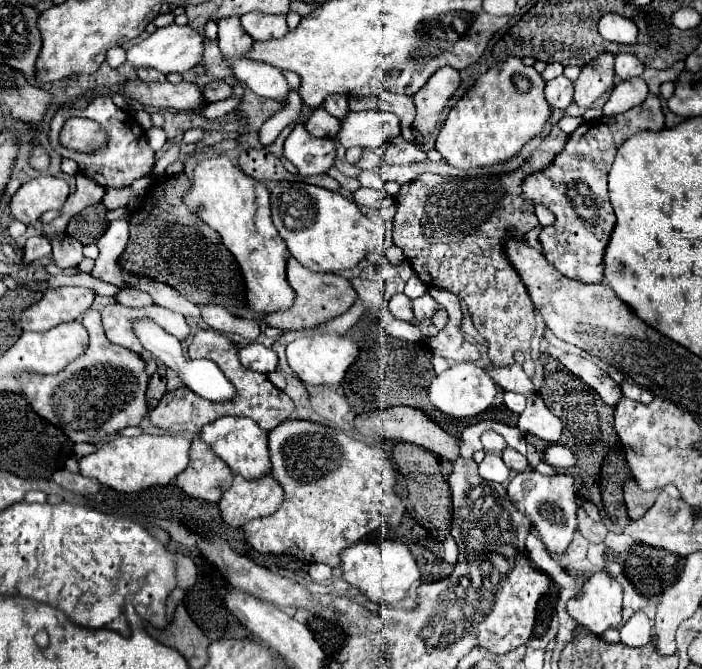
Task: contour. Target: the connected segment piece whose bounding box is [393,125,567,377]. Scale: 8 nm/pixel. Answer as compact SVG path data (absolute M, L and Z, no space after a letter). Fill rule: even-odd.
M553 125L549 135L541 141L541 145L533 151L533 155L519 169L511 173L481 175L481 177L441 177L433 173L423 173L415 181L401 185L401 191L395 197L397 215L393 219L393 243L403 249L413 271L427 287L451 291L467 303L475 329L489 343L487 355L491 367L511 365L511 353L519 349L525 353L525 373L529 377L535 375L535 365L529 355L531 339L535 333L535 309L527 295L527 289L523 287L515 269L507 263L501 247L503 247L503 239L507 237L521 239L523 233L539 225L533 213L533 205L521 197L521 181L527 175L549 165L563 151L565 143L567 143L567 135L557 125Z

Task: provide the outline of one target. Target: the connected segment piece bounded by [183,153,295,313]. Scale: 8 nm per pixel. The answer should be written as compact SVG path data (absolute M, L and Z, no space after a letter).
M225 153L211 155L197 163L191 189L183 195L183 203L187 203L187 209L203 223L215 229L225 247L235 255L245 277L247 303L253 311L271 313L293 305L295 295L285 277L289 251L271 223L269 189L263 183L235 167Z

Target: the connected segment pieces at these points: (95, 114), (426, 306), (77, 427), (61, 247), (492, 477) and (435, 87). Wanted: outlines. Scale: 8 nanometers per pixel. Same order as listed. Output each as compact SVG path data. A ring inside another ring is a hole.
M95 97L93 101L89 101L89 105L85 109L73 109L73 107L63 107L55 113L55 117L51 119L51 131L49 131L49 141L53 145L53 149L63 155L69 157L73 161L79 163L79 171L87 177L91 177L93 181L97 181L99 185L103 185L105 189L109 187L125 187L131 185L135 179L141 179L145 175L149 175L153 163L155 163L155 153L153 149L147 145L147 137L145 131L139 127L139 123L135 121L135 117L123 109L119 109L111 97ZM71 117L85 117L91 119L95 123L101 125L101 129L107 133L107 143L101 149L95 149L93 153L81 153L81 151L73 151L61 145L59 141L59 133L61 127L67 119Z
M425 293L413 301L413 313L417 319L429 319L435 315L437 309L439 309L439 305L429 293Z
M99 311L85 313L81 323L89 331L89 347L83 357L75 359L75 363L57 375L23 373L19 381L37 415L63 429L73 443L97 445L107 437L117 435L121 429L141 423L149 411L145 403L149 379L145 375L145 361L137 353L107 341Z
M61 233L61 235L51 235L49 237L51 245L53 245L53 263L59 269L69 269L69 267L77 267L83 261L83 245L75 239L71 239L69 235Z
M487 453L485 459L479 463L479 475L485 479L485 481L495 481L495 483L503 483L509 479L509 469L507 465L503 463L503 459L495 453Z
M443 67L431 75L431 79L413 95L417 117L415 125L423 135L431 133L433 127L441 121L441 113L451 105L451 95L459 87L459 71L453 67Z

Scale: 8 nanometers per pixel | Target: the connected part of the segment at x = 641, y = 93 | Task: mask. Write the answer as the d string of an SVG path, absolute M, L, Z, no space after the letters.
M627 79L617 83L617 87L613 89L613 93L609 95L609 101L603 107L605 115L619 115L629 111L631 107L635 107L635 103L643 101L647 93L645 81L643 79Z

